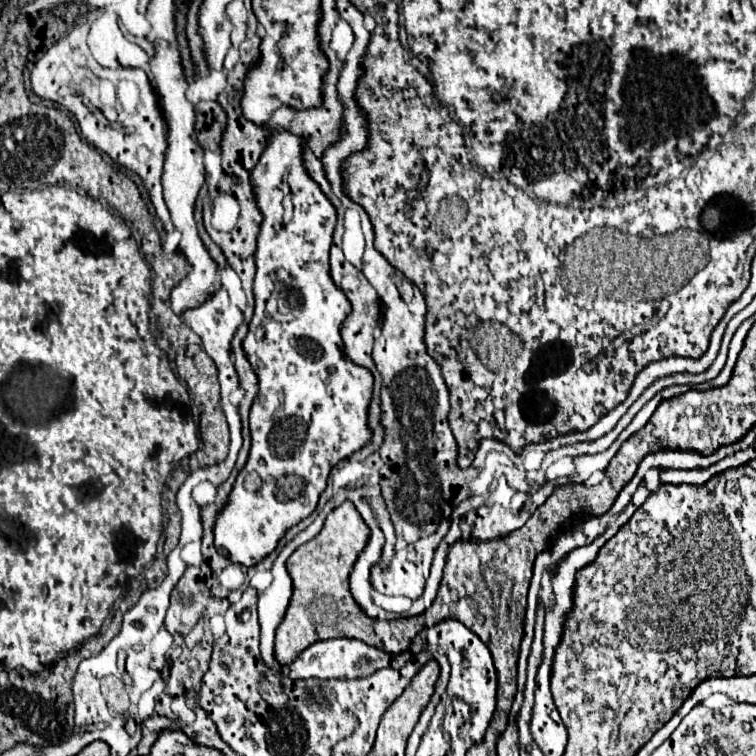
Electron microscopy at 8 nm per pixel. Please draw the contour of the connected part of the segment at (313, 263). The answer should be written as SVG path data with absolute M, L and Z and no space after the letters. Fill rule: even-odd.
M268 128L268 144L252 170L250 184L264 220L260 224L254 256L256 308L242 344L248 362L252 368L256 368L260 396L250 408L252 446L248 462L238 472L232 492L226 498L226 506L218 512L214 522L216 550L242 566L258 564L276 548L278 540L290 526L312 514L318 504L318 496L326 488L330 470L342 458L368 444L370 430L366 424L366 410L372 396L372 374L366 368L352 364L342 350L340 326L350 312L350 302L332 282L328 264L336 210L302 166L302 140L298 136L280 134L278 130ZM286 172L294 200L294 218L288 222L288 226L282 222L282 178ZM250 328L256 328L256 332L262 328L262 338L258 340L256 332L250 336ZM290 366L294 366L294 374L290 374Z

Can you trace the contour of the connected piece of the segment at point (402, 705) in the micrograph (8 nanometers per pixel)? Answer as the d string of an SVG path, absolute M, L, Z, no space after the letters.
M428 660L420 672L410 680L408 688L388 706L384 712L376 742L380 742L380 736L398 736L392 732L382 732L382 728L400 728L400 736L410 736L412 728L416 726L416 720L420 718L420 712L424 710L424 704L428 704L432 696L432 688L438 680L440 666L436 660Z

